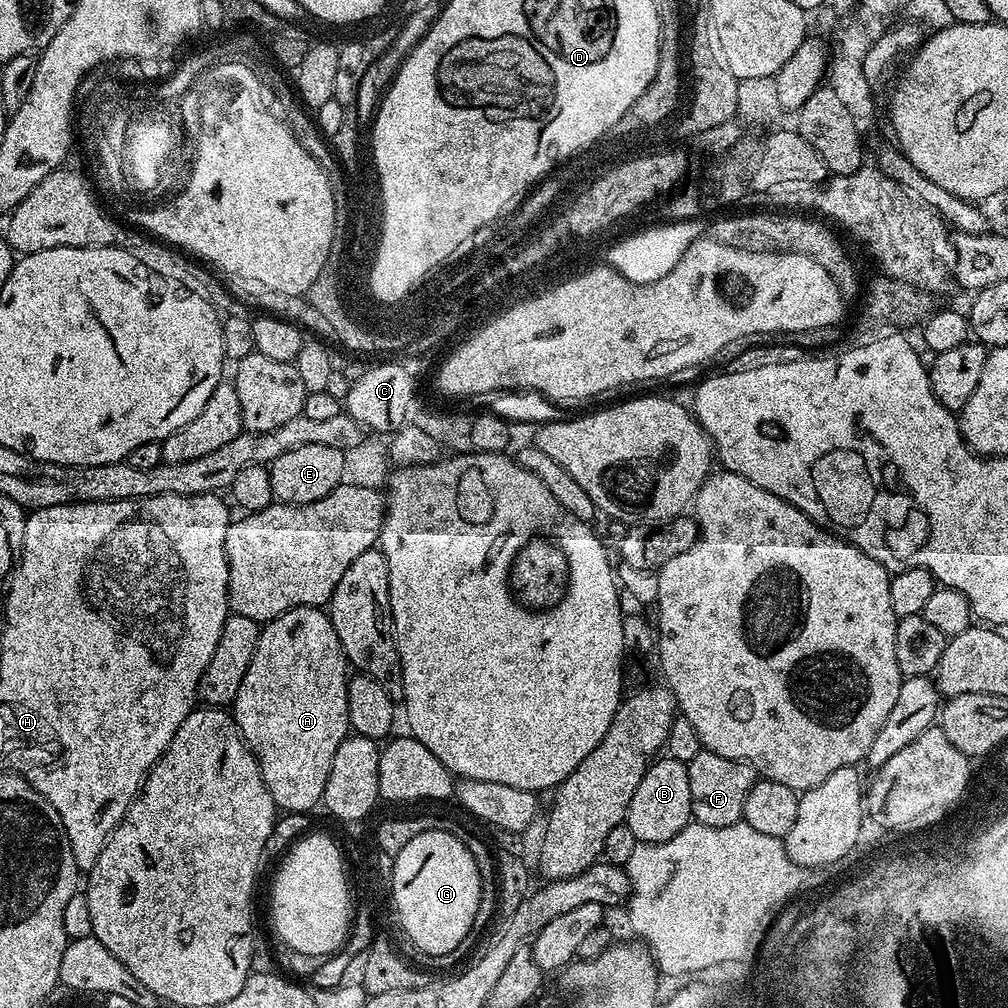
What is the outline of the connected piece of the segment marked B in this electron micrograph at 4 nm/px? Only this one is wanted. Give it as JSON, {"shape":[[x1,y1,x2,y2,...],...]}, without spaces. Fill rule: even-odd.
{"shape":[[672,756,653,759,648,765,642,782,638,782,638,790,634,790,634,798,630,798,628,807,627,827,633,831,634,838,642,844,657,844,674,838,687,824,693,823,692,807,690,806,690,774,687,764,678,762]]}

